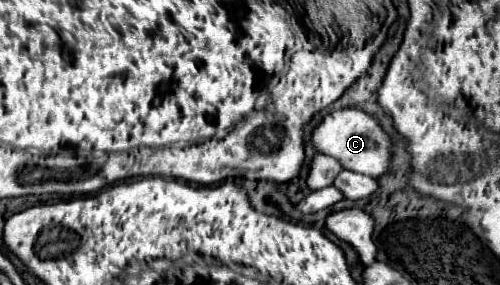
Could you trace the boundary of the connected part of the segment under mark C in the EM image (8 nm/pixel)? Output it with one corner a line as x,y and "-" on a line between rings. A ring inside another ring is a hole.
343,108
343,110
327,114
323,118
323,122
319,124
319,128
315,130
313,142
321,154
329,154
329,156
341,160
341,164
347,170
367,174
371,178
381,178
383,174
391,172
393,140
381,128
377,118
369,116
367,112
363,112
359,108

